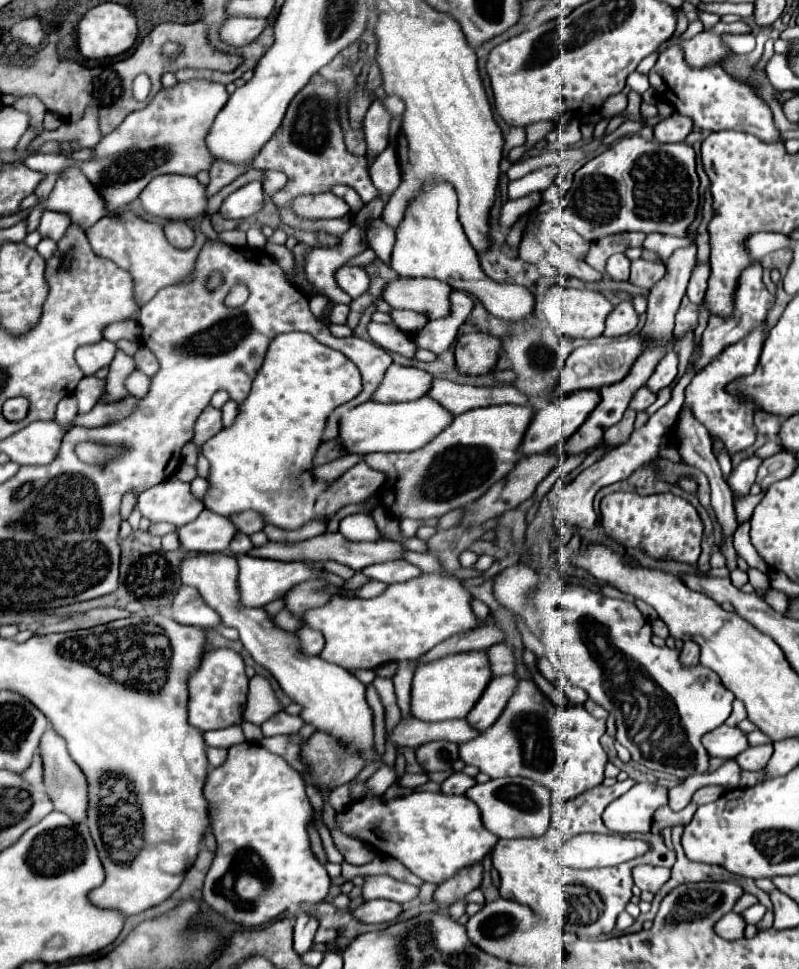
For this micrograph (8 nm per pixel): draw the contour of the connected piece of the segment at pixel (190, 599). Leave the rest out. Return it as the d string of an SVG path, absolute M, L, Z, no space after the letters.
M185 584L175 594L173 618L179 624L189 624L189 626L205 626L205 628L221 626L219 614L203 602L199 590Z

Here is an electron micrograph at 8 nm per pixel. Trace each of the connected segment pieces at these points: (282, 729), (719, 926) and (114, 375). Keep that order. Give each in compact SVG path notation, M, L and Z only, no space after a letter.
M277 712L269 720L261 724L263 736L279 736L279 734L293 734L303 726L303 720L299 716L291 716L287 712Z
M729 912L725 914L719 922L715 922L713 930L725 938L725 940L737 940L737 938L743 938L743 930L745 930L746 922L735 912Z
M117 350L111 366L109 366L109 374L107 374L107 400L119 400L127 394L123 382L125 378L135 370L135 362L131 356L127 356L123 350Z

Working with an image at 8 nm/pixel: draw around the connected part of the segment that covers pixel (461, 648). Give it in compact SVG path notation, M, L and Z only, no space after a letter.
M497 624L481 626L481 628L475 628L475 630L469 630L469 632L461 632L461 634L455 634L451 638L447 638L441 644L437 644L433 650L423 654L421 658L417 658L417 666L433 662L433 660L439 660L439 658L449 656L449 654L487 650L489 646L501 642L503 638L505 638L505 634Z

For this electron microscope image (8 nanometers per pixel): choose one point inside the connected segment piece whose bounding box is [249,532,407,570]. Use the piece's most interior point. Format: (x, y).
(356, 555)

